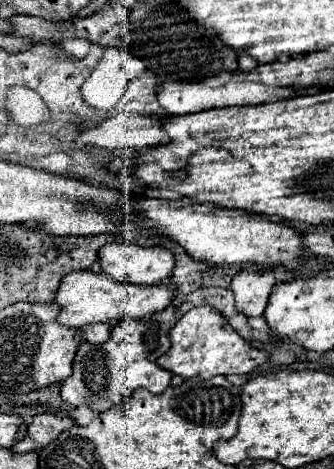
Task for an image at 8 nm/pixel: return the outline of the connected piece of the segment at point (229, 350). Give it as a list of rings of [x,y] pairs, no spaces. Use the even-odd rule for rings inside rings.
[[[209,305],[193,307],[191,311],[187,311],[169,331],[169,341],[171,349],[157,359],[159,367],[185,379],[213,379],[215,375],[251,373],[267,361],[267,355],[263,351],[257,351],[245,339],[241,339],[241,335],[227,323],[227,319]]]

